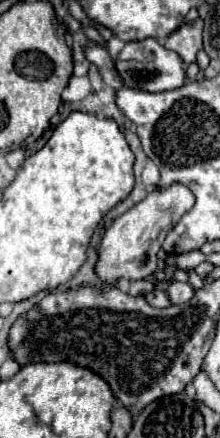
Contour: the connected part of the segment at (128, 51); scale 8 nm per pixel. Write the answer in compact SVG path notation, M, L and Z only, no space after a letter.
M145 38L141 42L127 42L125 48L117 56L115 68L121 76L121 80L125 80L125 84L129 84L131 88L137 88L137 90L147 90L147 92L175 90L187 82L183 60L175 52L163 48L155 38Z

